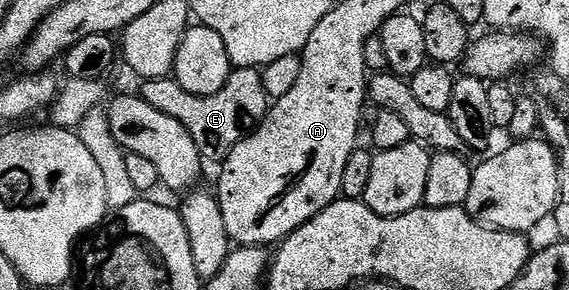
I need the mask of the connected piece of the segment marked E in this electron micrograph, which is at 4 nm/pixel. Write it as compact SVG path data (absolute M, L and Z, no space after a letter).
M233 69L231 76L214 92L214 96L194 96L178 84L175 77L149 78L138 90L139 97L146 100L158 112L166 112L166 116L174 116L190 137L194 144L198 144L201 159L209 163L223 163L236 145L248 137L260 122L267 116L270 109L270 99L264 91L264 75L259 69L241 70Z

